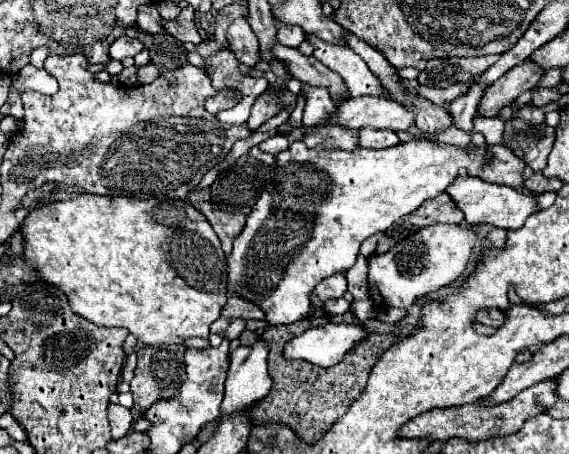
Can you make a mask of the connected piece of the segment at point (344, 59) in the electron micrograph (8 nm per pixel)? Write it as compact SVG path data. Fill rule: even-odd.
M308 37L308 43L314 47L314 57L346 81L352 97L380 93L382 85L378 83L378 77L368 69L360 55L354 55L350 47L332 45L318 37Z

